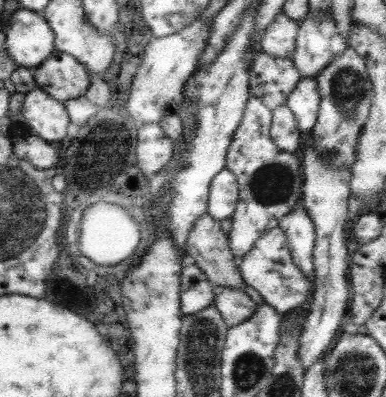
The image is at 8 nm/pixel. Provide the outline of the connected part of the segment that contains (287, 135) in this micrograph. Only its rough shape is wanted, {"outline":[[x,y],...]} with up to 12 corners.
{"outline":[[283,104],[272,111],[270,136],[280,150],[301,145],[295,114]]}

